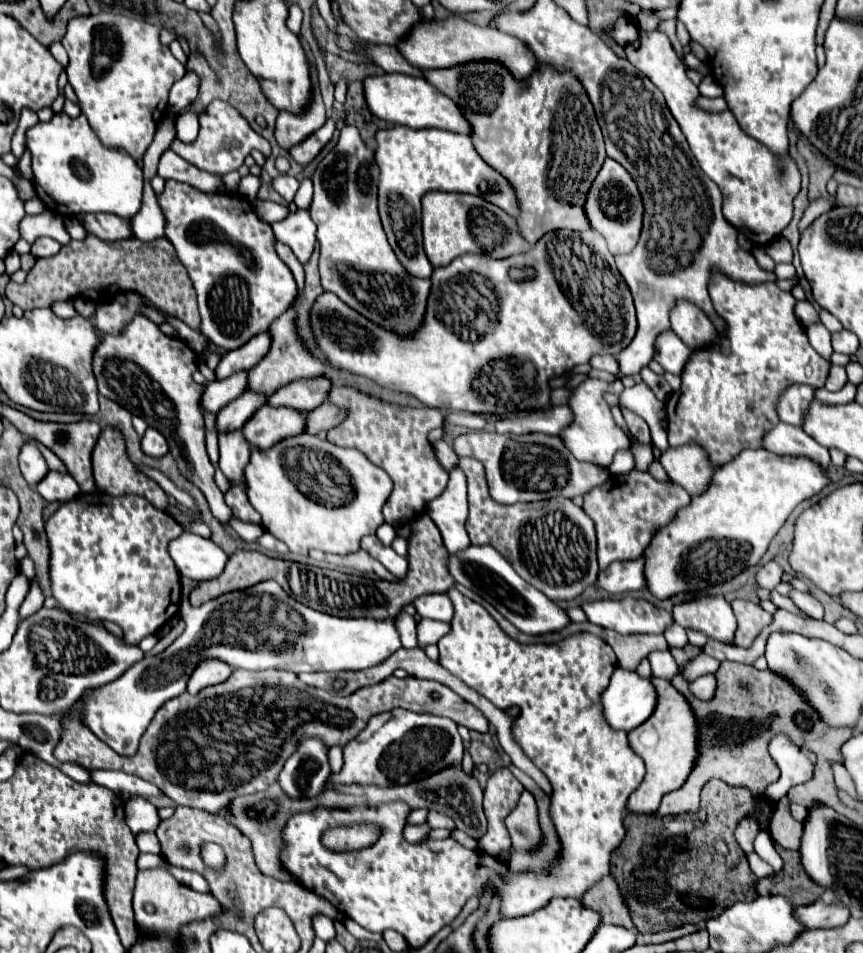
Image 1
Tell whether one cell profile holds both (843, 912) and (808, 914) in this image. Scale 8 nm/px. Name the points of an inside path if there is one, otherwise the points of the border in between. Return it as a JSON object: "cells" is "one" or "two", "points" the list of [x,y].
{"cells":"one","points":[[825,912]]}

